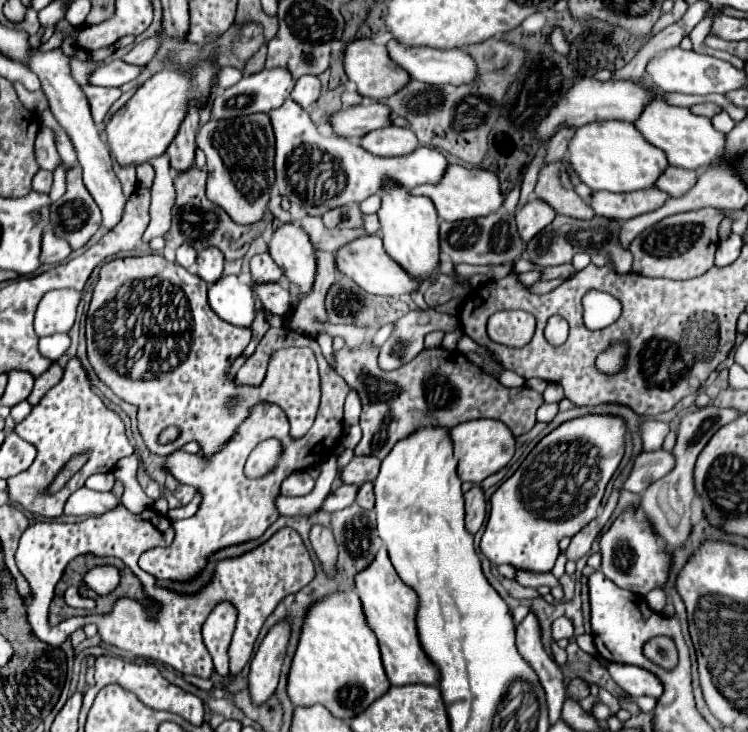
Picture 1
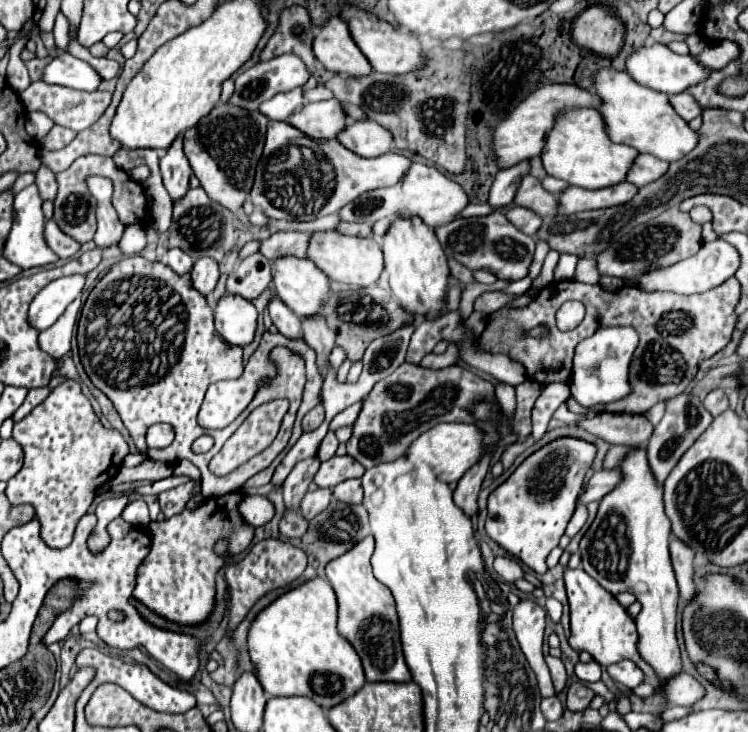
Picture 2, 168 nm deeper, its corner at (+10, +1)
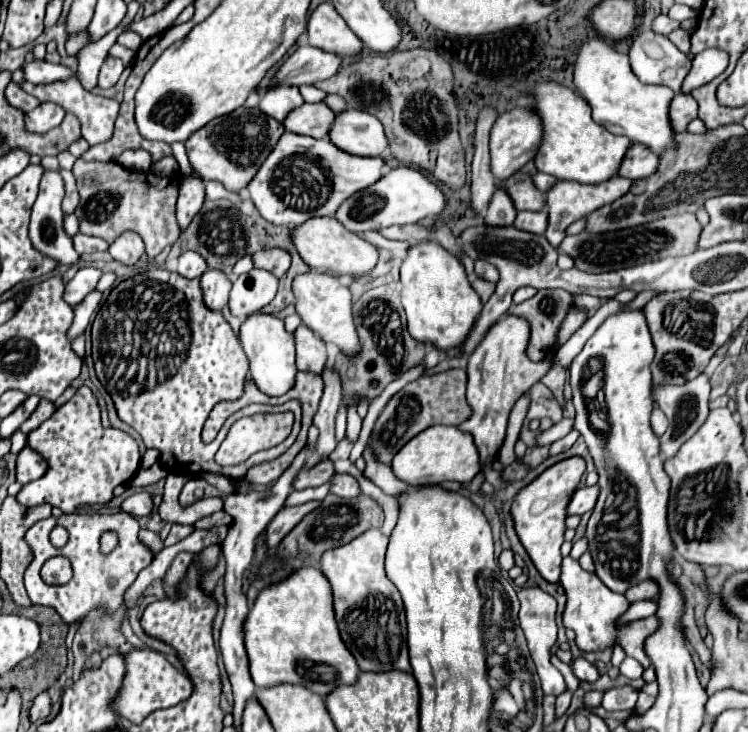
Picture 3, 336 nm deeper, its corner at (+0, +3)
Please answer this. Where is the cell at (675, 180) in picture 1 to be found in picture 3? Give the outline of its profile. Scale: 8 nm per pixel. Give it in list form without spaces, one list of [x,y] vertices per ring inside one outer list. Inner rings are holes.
[[[634,143],[626,151],[626,157],[622,161],[622,169],[618,175],[636,181],[636,179],[652,177],[656,171],[658,171],[658,155],[646,149],[646,145]]]

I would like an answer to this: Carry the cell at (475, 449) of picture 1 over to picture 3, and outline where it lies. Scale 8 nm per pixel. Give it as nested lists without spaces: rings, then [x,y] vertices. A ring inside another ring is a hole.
[[[434,425],[434,427],[418,433],[418,437],[410,439],[398,451],[398,455],[392,461],[392,471],[398,479],[402,479],[408,485],[442,483],[442,481],[468,483],[480,471],[478,449],[476,449],[474,439],[470,437],[470,433],[460,431],[458,427]]]

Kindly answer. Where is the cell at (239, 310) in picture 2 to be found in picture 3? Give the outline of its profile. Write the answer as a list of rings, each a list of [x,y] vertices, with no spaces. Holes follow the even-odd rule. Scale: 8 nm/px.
[[[262,311],[254,313],[240,325],[240,343],[250,361],[250,375],[258,385],[258,389],[262,389],[270,397],[280,397],[294,385],[294,375],[296,375],[294,335],[284,329],[282,319],[266,315]]]

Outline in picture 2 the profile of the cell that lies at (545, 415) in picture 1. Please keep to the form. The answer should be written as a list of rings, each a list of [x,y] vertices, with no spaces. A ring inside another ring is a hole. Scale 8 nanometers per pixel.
[[[548,383],[542,391],[542,395],[538,397],[534,411],[532,411],[532,437],[534,441],[540,441],[542,435],[548,429],[548,421],[552,417],[552,413],[566,403],[570,397],[568,385],[566,383]]]

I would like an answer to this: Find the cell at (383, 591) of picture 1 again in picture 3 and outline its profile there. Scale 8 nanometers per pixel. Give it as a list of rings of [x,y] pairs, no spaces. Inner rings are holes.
[[[368,529],[362,537],[330,549],[322,555],[322,573],[334,591],[334,609],[340,635],[346,647],[356,657],[360,671],[410,671],[408,643],[406,643],[406,615],[398,589],[384,573],[384,553],[388,537],[380,529]],[[384,599],[384,603],[380,603]],[[380,611],[380,615],[378,615]]]

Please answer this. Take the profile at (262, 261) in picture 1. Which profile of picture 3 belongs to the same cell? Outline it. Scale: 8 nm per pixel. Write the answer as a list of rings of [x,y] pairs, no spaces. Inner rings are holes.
[[[252,269],[234,281],[228,301],[230,311],[238,319],[246,319],[250,313],[268,305],[274,299],[276,289],[278,279],[272,273],[266,273],[266,269]]]

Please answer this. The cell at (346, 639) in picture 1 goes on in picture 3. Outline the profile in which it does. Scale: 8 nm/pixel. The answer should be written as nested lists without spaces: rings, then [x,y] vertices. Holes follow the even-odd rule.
[[[302,567],[286,581],[266,587],[254,601],[244,631],[250,675],[258,687],[290,683],[326,697],[338,685],[354,685],[358,679],[358,663],[338,633],[332,589],[320,569]]]

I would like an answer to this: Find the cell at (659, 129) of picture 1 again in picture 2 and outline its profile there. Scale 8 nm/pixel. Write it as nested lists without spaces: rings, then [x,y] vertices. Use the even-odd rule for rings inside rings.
[[[602,67],[592,79],[594,95],[600,99],[598,113],[602,115],[606,133],[614,143],[630,145],[638,153],[650,153],[668,163],[682,159],[682,155],[696,147],[696,131],[692,131],[688,123],[676,115],[668,103],[668,95],[636,85],[626,71],[616,71],[612,67]]]

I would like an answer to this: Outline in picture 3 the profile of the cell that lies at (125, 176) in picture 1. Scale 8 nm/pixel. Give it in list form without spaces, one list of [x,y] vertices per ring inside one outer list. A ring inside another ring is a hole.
[[[78,159],[72,169],[76,183],[78,183],[78,193],[80,193],[80,205],[74,211],[74,215],[80,221],[80,231],[86,235],[96,235],[108,243],[112,243],[122,231],[136,231],[146,245],[146,255],[156,257],[166,245],[174,245],[180,231],[178,231],[178,221],[174,221],[174,209],[176,209],[176,197],[178,197],[178,175],[172,177],[158,177],[154,173],[134,173],[128,169],[122,169],[122,165],[108,161],[108,163],[88,163]]]

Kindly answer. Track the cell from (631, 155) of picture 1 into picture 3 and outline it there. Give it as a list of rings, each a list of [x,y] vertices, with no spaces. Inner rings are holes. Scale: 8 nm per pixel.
[[[542,83],[536,85],[532,93],[532,105],[544,121],[544,141],[534,159],[538,171],[554,175],[556,179],[568,179],[578,183],[602,183],[608,181],[608,177],[618,175],[622,157],[632,145],[628,137],[612,135],[602,125],[598,125],[592,119],[592,109],[588,101],[568,87],[556,83]]]

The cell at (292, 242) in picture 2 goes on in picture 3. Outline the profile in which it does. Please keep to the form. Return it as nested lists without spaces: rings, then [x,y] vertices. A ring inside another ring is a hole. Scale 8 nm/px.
[[[260,249],[258,253],[252,255],[252,259],[254,259],[254,267],[266,269],[276,277],[282,277],[292,263],[292,257],[290,253],[286,253],[286,249]]]

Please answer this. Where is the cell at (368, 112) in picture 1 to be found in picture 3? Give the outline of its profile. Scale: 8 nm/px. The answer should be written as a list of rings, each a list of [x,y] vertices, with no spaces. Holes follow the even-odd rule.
[[[304,103],[284,119],[284,127],[292,133],[322,139],[328,137],[334,117],[336,113],[326,103]]]

